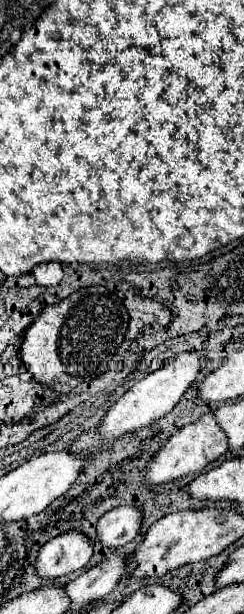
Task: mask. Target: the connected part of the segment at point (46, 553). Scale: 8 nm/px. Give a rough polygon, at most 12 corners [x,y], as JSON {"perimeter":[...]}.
{"perimeter":[[78,532],[46,542],[36,576],[54,580],[82,570],[92,544]]}

